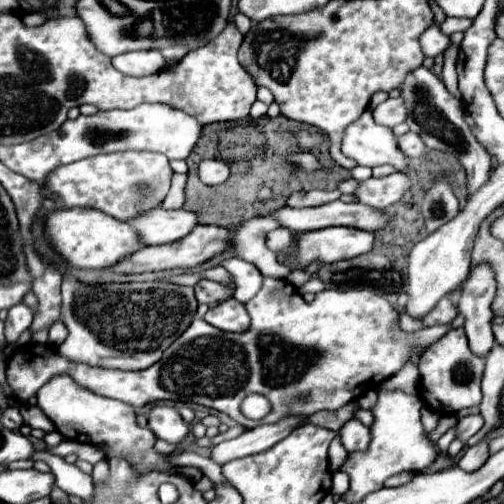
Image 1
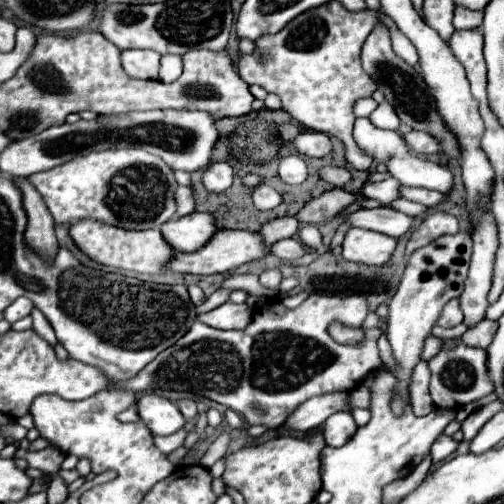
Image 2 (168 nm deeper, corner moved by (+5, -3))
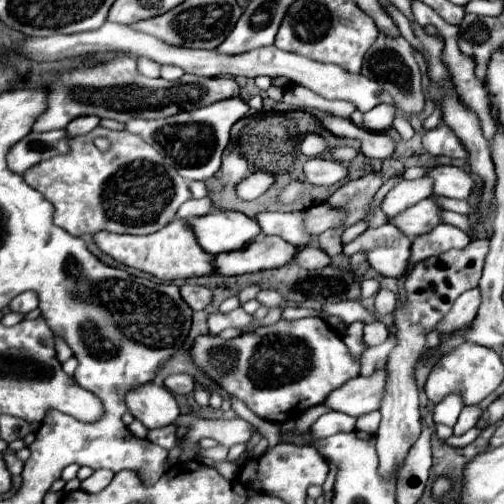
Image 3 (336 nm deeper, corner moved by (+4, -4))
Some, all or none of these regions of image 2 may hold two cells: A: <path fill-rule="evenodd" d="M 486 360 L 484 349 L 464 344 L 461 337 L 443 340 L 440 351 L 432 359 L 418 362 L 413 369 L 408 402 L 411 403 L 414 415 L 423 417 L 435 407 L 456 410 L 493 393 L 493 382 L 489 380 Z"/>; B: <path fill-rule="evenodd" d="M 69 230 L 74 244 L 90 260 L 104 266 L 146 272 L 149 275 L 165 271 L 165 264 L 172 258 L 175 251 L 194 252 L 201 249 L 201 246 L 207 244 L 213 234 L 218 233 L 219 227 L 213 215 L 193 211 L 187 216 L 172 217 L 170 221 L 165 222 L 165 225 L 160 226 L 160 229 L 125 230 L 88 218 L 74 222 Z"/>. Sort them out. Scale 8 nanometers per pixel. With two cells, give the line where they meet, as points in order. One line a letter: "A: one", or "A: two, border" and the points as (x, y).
A: two, border (427, 361), (426, 367), (430, 373), (428, 392), (435, 406)
B: two, border (159, 229), (163, 240), (174, 251)

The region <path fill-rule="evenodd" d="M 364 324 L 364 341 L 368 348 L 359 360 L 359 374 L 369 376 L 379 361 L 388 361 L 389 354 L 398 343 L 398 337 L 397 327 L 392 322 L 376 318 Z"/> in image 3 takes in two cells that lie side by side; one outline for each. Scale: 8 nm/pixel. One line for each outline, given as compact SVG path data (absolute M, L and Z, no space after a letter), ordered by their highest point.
M376 318L364 324L364 341L368 347L380 345L387 339L387 321Z
M392 322L387 323L388 336L387 339L377 346L371 346L364 351L360 358L359 374L369 376L375 371L379 361L388 361L389 354L398 343L397 327Z

